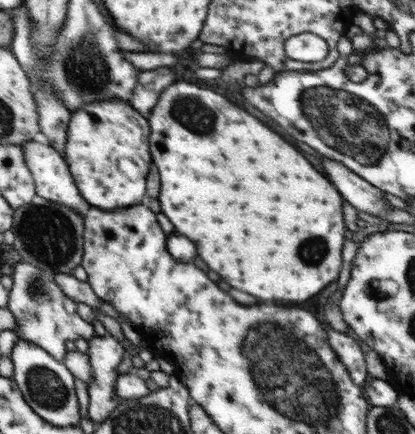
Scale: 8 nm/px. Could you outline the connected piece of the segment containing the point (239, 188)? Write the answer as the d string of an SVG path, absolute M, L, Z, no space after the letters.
M178 82L172 84L168 88L162 90L156 108L150 112L150 152L152 152L152 160L160 170L160 180L162 180L162 190L160 190L160 206L162 212L170 218L170 222L176 226L176 232L190 238L200 254L200 258L216 272L220 274L232 288L238 288L242 292L248 292L260 300L284 300L284 302L306 302L312 296L320 294L326 286L334 280L337 280L342 268L342 252L346 249L346 239L344 233L348 232L344 227L344 215L342 213L342 196L286 140L282 140L276 132L272 132L270 128L266 128L260 120L256 120L254 116L250 116L246 110L242 110L240 106L232 104L228 98L224 98L222 94L214 92L214 90L206 90L200 88L196 84L190 82Z

